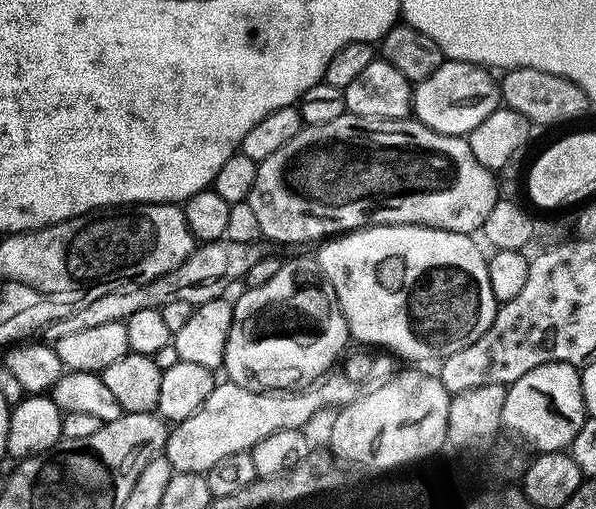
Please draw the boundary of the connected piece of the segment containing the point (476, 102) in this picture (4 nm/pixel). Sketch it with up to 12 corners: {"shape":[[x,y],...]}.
{"shape":[[446,59],[416,81],[411,112],[468,137],[501,103],[490,69]]}

